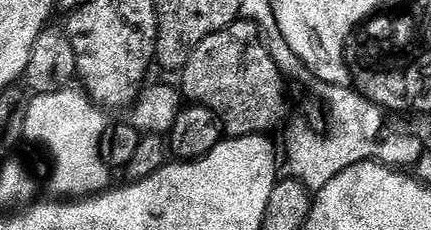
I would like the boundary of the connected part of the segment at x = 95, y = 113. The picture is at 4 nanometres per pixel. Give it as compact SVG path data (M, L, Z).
M68 85L62 91L51 94L34 94L28 105L23 136L26 142L43 145L51 153L53 171L49 179L50 196L55 199L80 200L83 197L96 196L110 186L111 171L103 163L101 145L103 135L109 126L108 114L90 100L87 93L78 86Z

